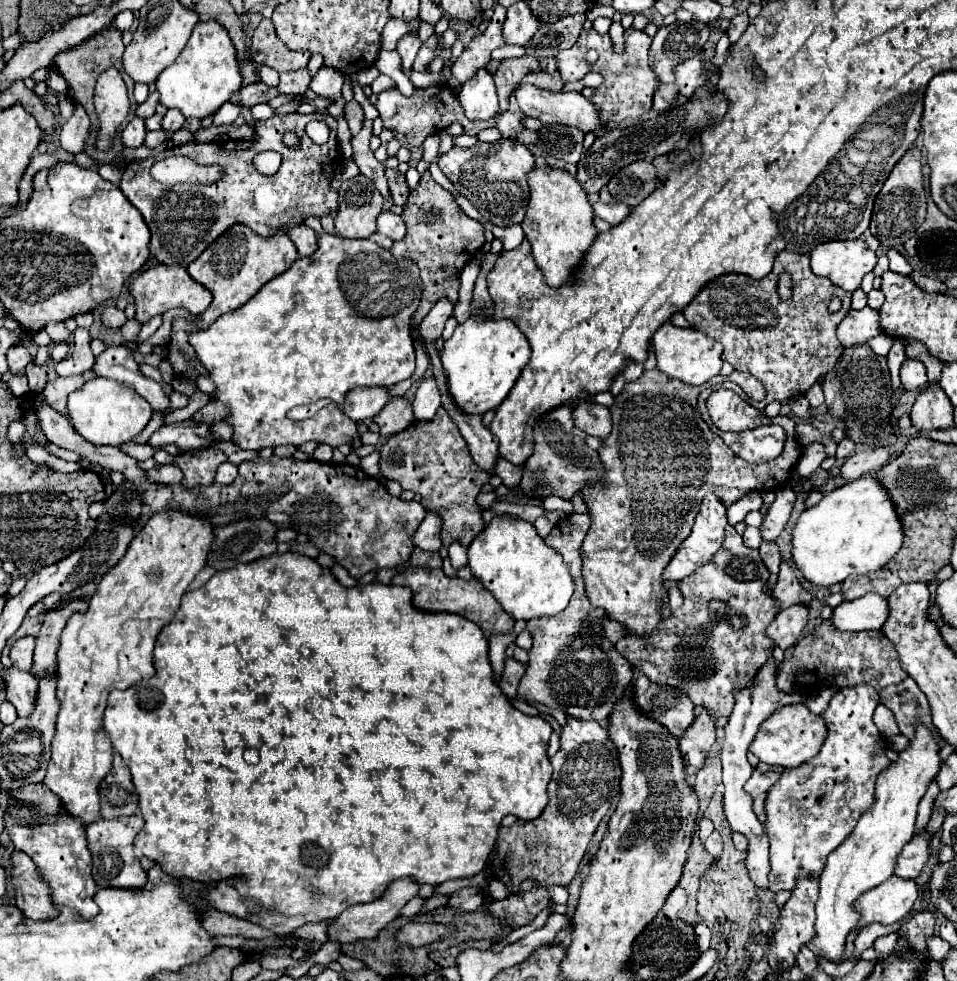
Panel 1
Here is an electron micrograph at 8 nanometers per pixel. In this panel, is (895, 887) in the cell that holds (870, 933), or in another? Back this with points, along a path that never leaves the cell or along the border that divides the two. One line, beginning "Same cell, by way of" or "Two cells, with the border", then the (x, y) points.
Two cells, with the border (860, 930), (863, 930), (866, 926), (870, 926), (870, 924), (880, 923), (881, 925), (889, 926), (890, 924), (895, 924), (896, 922), (904, 920)

